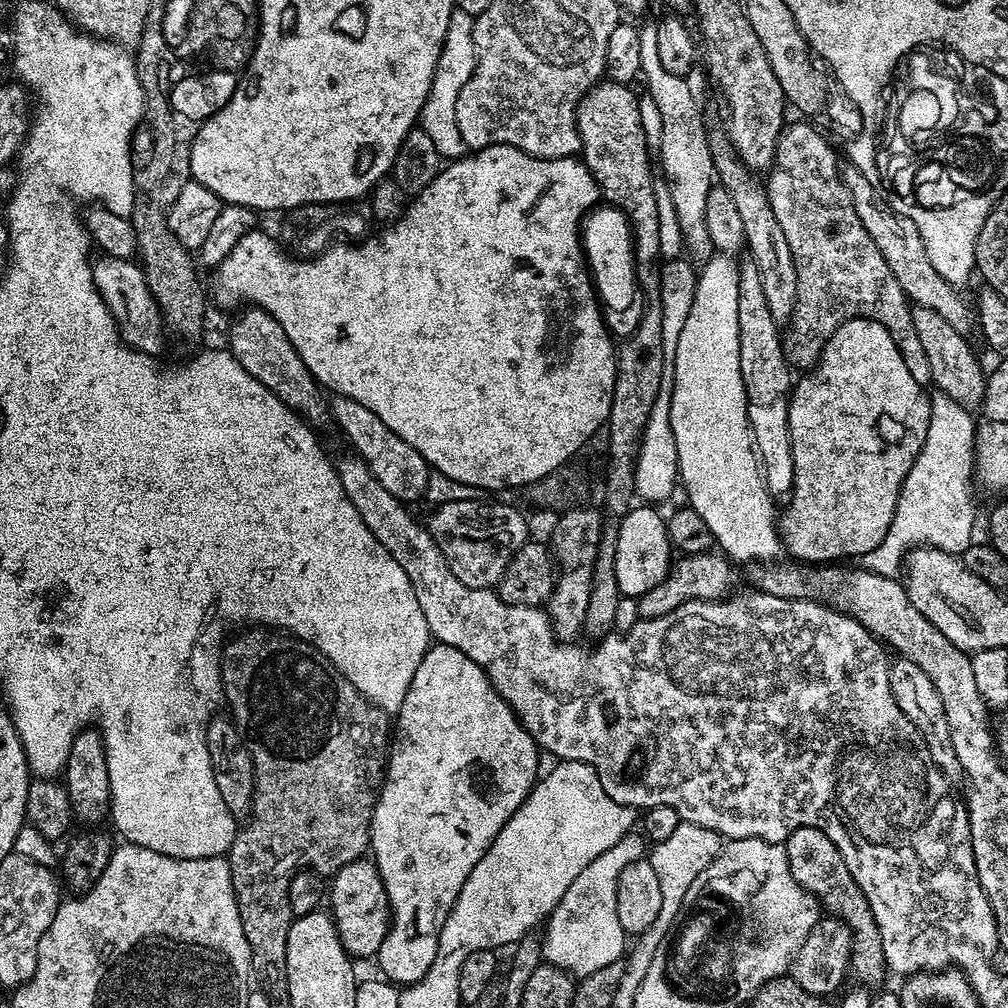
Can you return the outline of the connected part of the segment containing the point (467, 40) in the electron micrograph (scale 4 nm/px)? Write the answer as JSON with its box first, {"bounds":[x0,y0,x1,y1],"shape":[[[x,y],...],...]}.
{"bounds":[419,10,476,158],"shape":[[[459,10],[453,11],[450,26],[446,30],[442,54],[438,58],[438,66],[430,86],[430,94],[420,111],[419,127],[426,130],[427,136],[434,141],[434,146],[442,158],[459,158],[466,152],[462,134],[458,134],[456,125],[456,103],[458,94],[462,94],[462,86],[470,82],[476,69],[475,25],[476,21],[473,17]]]}

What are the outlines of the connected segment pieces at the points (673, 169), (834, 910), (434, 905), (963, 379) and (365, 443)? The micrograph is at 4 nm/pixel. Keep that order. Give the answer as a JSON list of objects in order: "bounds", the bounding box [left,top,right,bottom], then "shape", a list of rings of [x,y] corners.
[{"bounds":[639,23,714,262],"shape":[[[655,23],[641,27],[639,75],[648,87],[647,95],[652,97],[662,114],[662,142],[658,151],[658,164],[664,167],[663,179],[668,186],[668,196],[674,198],[674,211],[678,214],[678,226],[682,226],[684,246],[687,255],[697,262],[709,260],[714,255],[710,233],[706,231],[706,198],[714,183],[712,155],[708,145],[709,129],[704,129],[704,116],[700,104],[692,93],[689,81],[678,74],[670,74],[662,66],[658,55],[658,30]]]},{"bounds":[784,828,886,986],"shape":[[[799,828],[788,836],[784,849],[794,882],[798,882],[798,886],[802,886],[811,896],[821,901],[825,913],[843,920],[852,929],[851,975],[856,975],[860,979],[857,981],[864,986],[882,983],[884,976],[886,977],[882,938],[878,934],[874,914],[868,909],[866,898],[858,882],[854,882],[838,846],[834,846],[834,842],[830,842],[830,838],[822,834],[822,830]]]},{"bounds":[370,642,541,986],"shape":[[[436,642],[429,647],[427,654],[418,662],[418,670],[414,670],[414,682],[410,682],[410,690],[406,690],[406,698],[402,698],[400,711],[394,716],[394,739],[390,744],[390,755],[388,758],[388,770],[384,778],[384,786],[380,790],[380,797],[376,800],[376,809],[372,815],[372,839],[370,841],[370,852],[374,857],[378,870],[382,874],[382,882],[386,886],[388,901],[392,907],[392,925],[388,928],[386,938],[380,949],[376,951],[375,959],[380,960],[380,968],[383,979],[397,985],[407,986],[417,984],[420,979],[430,970],[434,962],[434,954],[438,954],[438,938],[462,886],[466,886],[466,878],[470,878],[470,870],[478,866],[478,862],[490,850],[492,840],[506,826],[506,822],[524,804],[524,799],[531,794],[541,775],[540,768],[541,749],[536,739],[528,733],[516,716],[516,711],[508,705],[494,690],[494,686],[488,680],[487,674],[462,654],[454,646]]]},{"bounds":[913,307,986,410],"shape":[[[913,307],[914,330],[918,330],[918,338],[922,341],[922,350],[926,350],[926,362],[930,362],[932,384],[939,391],[945,392],[954,402],[963,408],[972,410],[984,403],[984,386],[986,383],[986,368],[980,365],[978,357],[972,353],[965,337],[942,318],[942,314],[934,314],[929,308]]]},{"bounds":[329,395,432,504],"shape":[[[335,395],[329,401],[329,409],[331,417],[335,418],[352,444],[351,449],[367,462],[371,473],[390,494],[405,504],[411,504],[412,501],[424,496],[432,468],[414,446],[410,446],[390,430],[382,418],[378,418],[378,414],[374,414],[372,410],[367,409],[360,402],[355,402],[352,398]]]}]

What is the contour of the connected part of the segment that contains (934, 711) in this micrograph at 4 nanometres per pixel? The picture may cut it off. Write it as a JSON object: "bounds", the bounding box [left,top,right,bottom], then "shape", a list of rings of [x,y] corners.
{"bounds":[889,656,964,782],"shape":[[[901,656],[897,657],[889,665],[889,668],[891,693],[894,694],[899,709],[906,714],[910,722],[913,722],[915,729],[922,735],[934,764],[942,770],[950,782],[961,781],[964,777],[964,771],[961,768],[958,754],[955,753],[954,742],[951,741],[950,724],[947,721],[946,710],[943,709],[938,692],[934,690],[933,682],[918,666],[914,665],[914,662]]]}

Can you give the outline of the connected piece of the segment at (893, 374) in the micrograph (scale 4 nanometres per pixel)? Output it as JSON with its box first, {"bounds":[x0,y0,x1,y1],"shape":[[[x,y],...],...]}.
{"bounds":[778,318,932,566],"shape":[[[854,318],[845,324],[840,324],[838,330],[828,337],[824,349],[820,351],[815,361],[816,369],[809,376],[795,381],[791,397],[788,401],[788,425],[792,428],[792,457],[794,458],[794,482],[789,502],[778,516],[778,531],[783,549],[789,552],[791,559],[796,562],[807,562],[812,566],[824,566],[829,562],[840,562],[843,556],[862,558],[882,538],[886,538],[886,530],[890,530],[890,522],[894,518],[894,506],[898,506],[898,494],[906,474],[910,474],[910,466],[914,466],[914,458],[918,458],[918,450],[922,450],[922,442],[926,442],[926,430],[930,426],[930,406],[932,401],[925,385],[914,382],[914,374],[906,370],[906,362],[886,326],[873,320]]]}

